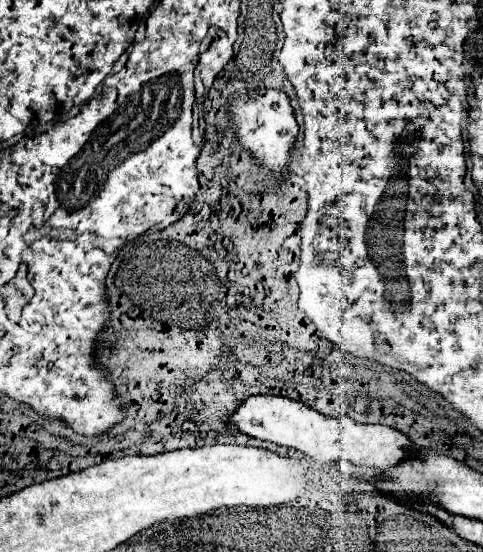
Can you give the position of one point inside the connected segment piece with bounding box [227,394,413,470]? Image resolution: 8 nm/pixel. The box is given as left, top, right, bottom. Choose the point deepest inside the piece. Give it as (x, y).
(287, 422)

